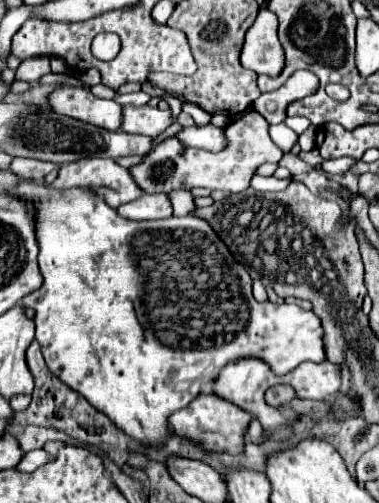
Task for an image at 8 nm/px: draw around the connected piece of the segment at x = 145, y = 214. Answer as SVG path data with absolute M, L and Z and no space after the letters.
M156 193L156 195L142 195L136 201L124 203L116 211L124 219L150 221L150 219L166 219L166 217L170 217L172 215L172 205L168 203L166 193Z

